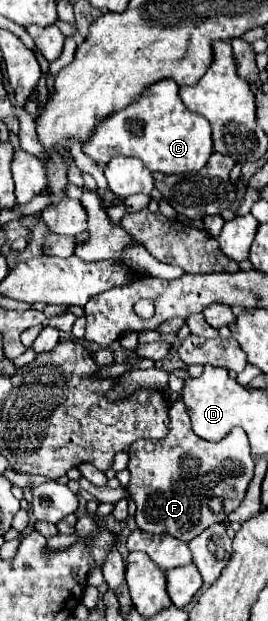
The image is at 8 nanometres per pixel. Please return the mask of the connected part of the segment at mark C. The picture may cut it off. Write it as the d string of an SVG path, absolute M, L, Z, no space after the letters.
M162 79L150 85L136 103L114 111L100 121L92 139L84 143L82 149L104 165L120 155L138 157L148 171L160 171L164 175L198 171L208 163L214 151L210 123L206 117L186 109L178 97L178 85L172 79Z

